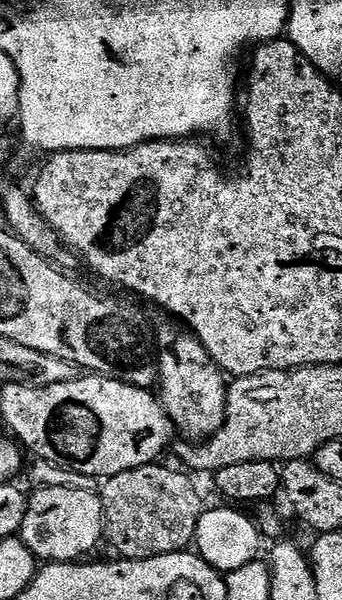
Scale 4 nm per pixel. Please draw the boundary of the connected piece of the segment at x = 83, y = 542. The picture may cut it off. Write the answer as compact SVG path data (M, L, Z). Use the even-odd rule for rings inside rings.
M74 487L37 488L28 499L26 519L18 540L41 562L79 562L96 544L101 544L104 535L104 516L99 496L93 491L78 491Z

